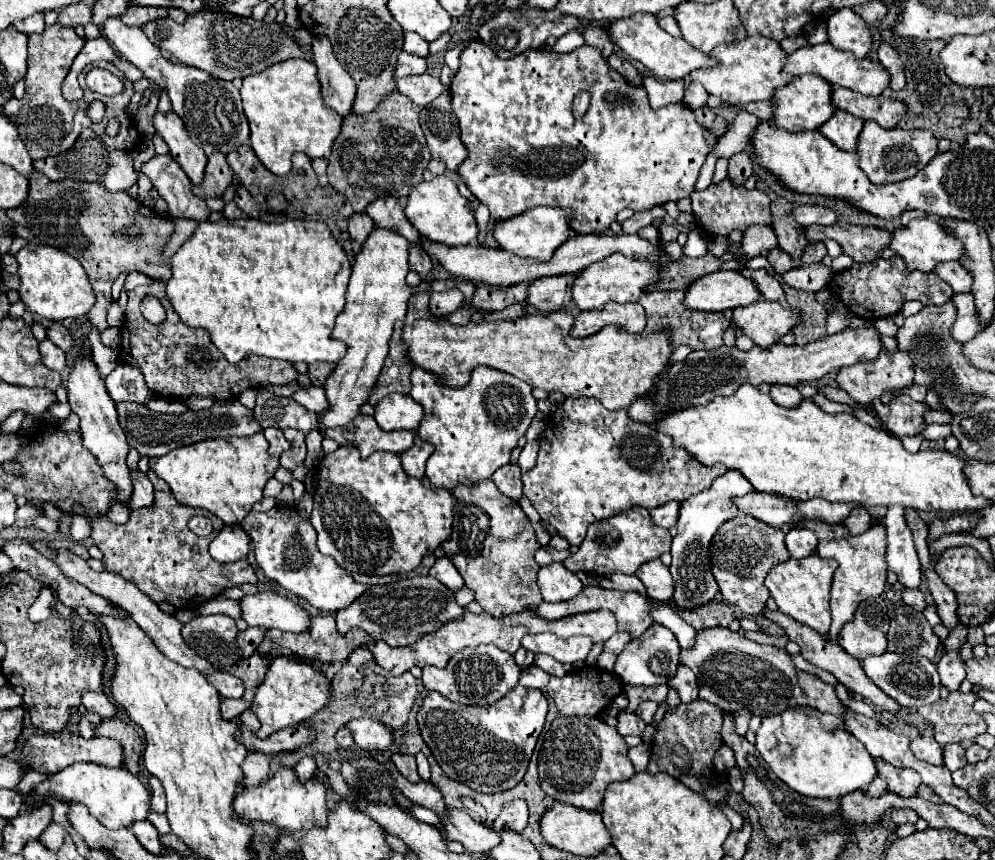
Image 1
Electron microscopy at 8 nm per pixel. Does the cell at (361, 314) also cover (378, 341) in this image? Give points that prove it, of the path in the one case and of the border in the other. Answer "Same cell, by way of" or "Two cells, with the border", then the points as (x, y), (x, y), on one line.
Same cell, by way of (371, 327)

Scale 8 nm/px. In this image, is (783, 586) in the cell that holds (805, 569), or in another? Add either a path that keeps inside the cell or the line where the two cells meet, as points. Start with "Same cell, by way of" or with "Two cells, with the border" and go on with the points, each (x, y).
Same cell, by way of (797, 580)

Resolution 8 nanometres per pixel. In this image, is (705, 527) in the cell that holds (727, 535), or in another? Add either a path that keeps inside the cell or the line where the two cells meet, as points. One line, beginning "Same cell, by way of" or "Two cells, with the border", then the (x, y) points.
Two cells, with the border (719, 598), (719, 586), (711, 569), (711, 543), (715, 538), (716, 532), (726, 522), (737, 518), (739, 513)

